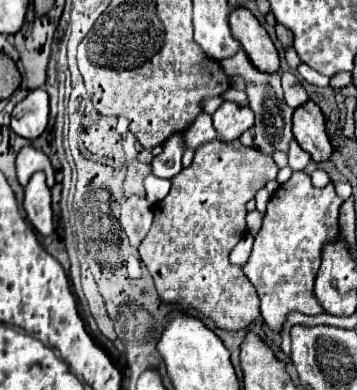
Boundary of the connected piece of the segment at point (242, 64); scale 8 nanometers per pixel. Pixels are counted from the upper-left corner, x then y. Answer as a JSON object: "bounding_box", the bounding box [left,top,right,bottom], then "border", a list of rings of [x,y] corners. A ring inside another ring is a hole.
{"bounding_box":[220,49,294,155],"border":[[[240,49],[234,57],[220,61],[222,69],[230,75],[238,75],[244,79],[246,83],[246,95],[250,101],[250,109],[256,115],[256,123],[254,123],[254,147],[258,147],[262,153],[272,155],[276,149],[280,151],[288,151],[288,143],[294,137],[292,135],[292,113],[294,109],[286,105],[284,95],[282,95],[282,85],[280,85],[280,73],[264,73],[258,71],[258,67],[254,67],[246,55],[244,49]]]}

